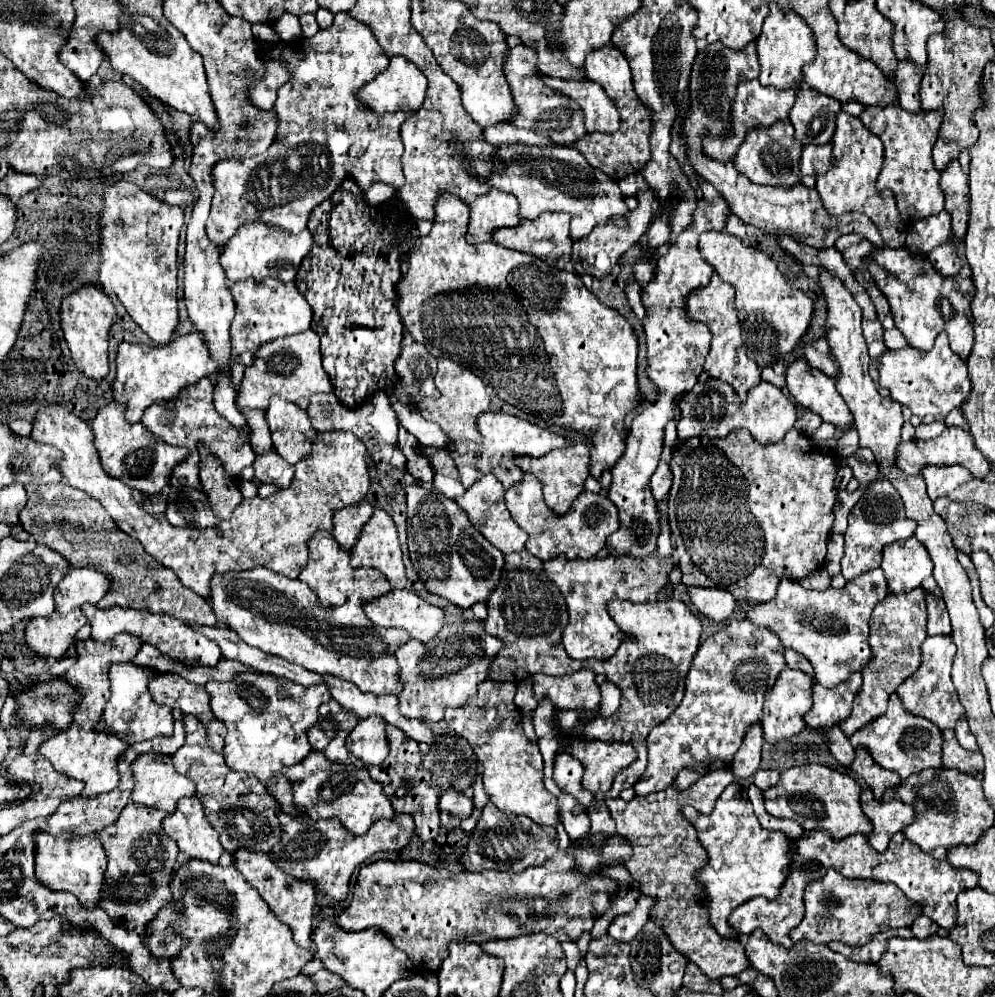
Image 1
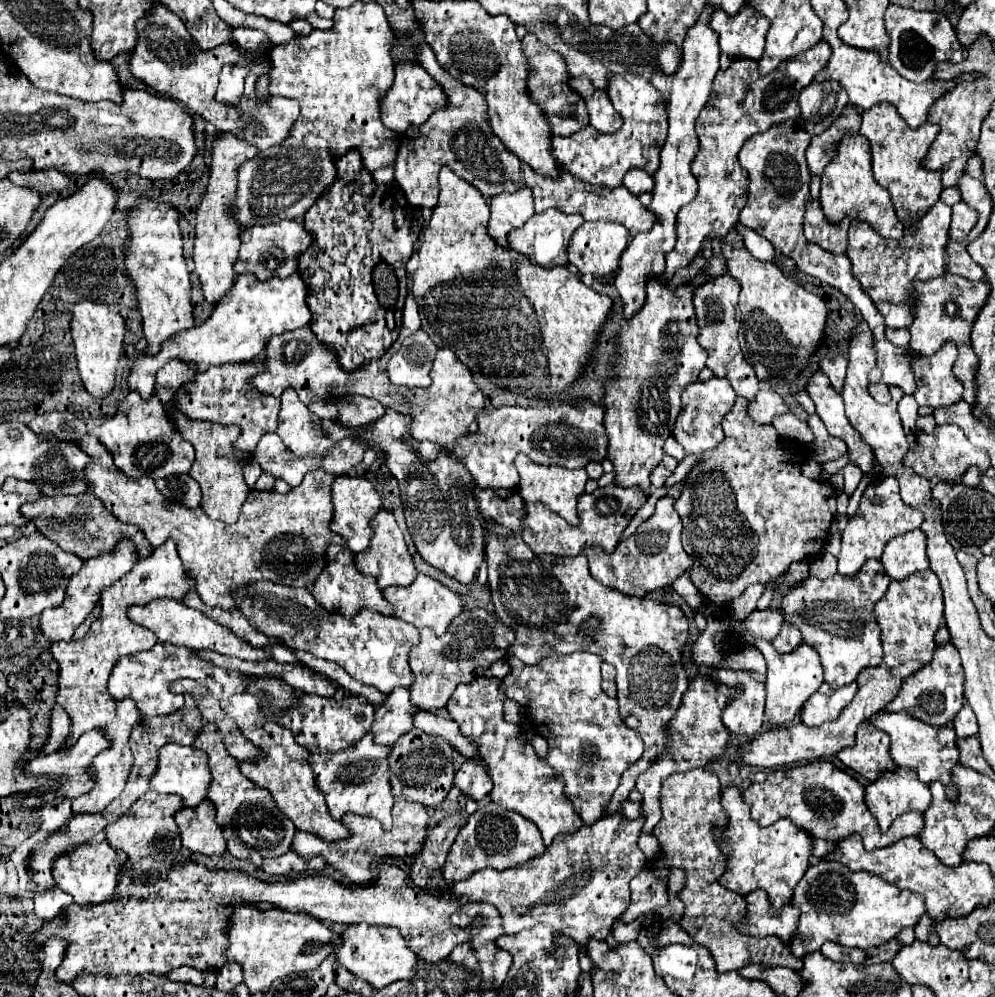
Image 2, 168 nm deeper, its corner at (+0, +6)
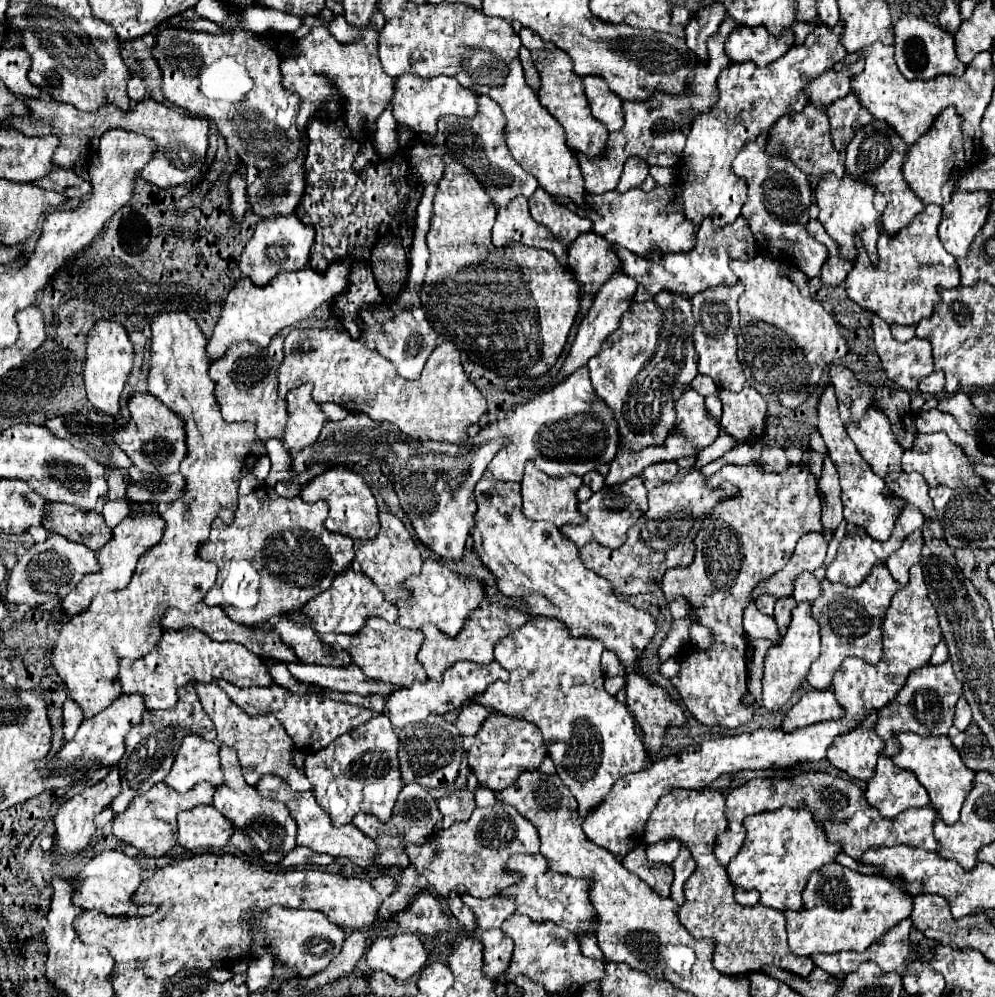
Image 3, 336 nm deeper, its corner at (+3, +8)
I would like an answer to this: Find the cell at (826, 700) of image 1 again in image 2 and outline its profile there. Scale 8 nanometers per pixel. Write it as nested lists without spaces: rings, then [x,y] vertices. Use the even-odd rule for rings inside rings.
[[[855,682],[839,690],[833,690],[823,684],[815,694],[811,694],[811,698],[801,708],[801,722],[805,726],[821,726],[823,722],[837,720],[841,710],[853,700],[855,692],[857,692]]]

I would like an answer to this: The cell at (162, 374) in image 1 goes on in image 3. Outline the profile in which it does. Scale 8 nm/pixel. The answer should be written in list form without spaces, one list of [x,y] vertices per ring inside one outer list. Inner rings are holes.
[[[342,260],[336,264],[330,264],[326,272],[316,272],[312,268],[302,268],[296,272],[280,272],[270,280],[270,284],[258,288],[248,278],[240,278],[238,284],[228,292],[228,298],[224,302],[222,314],[214,326],[212,336],[206,344],[206,356],[210,362],[220,360],[226,350],[232,344],[238,342],[254,342],[266,348],[270,340],[284,332],[284,328],[292,328],[306,320],[316,308],[328,304],[332,298],[342,294],[348,284],[348,272],[350,272],[350,260]]]

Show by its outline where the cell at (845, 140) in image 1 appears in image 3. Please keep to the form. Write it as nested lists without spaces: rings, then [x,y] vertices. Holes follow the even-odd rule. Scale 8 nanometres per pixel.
[[[822,176],[816,188],[816,202],[820,208],[818,220],[826,228],[828,236],[834,238],[840,244],[840,254],[848,260],[856,258],[856,244],[854,244],[854,234],[860,234],[862,246],[866,248],[872,264],[876,264],[878,254],[876,254],[876,240],[880,236],[880,214],[872,206],[874,198],[874,186],[872,184],[862,184],[862,180],[852,180],[850,176]]]

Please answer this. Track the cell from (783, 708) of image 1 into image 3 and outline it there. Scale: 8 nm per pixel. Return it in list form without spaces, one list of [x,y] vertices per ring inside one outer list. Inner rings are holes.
[[[800,602],[792,612],[792,622],[788,626],[786,636],[782,638],[782,644],[768,648],[764,664],[764,696],[762,696],[762,706],[768,712],[778,712],[780,708],[784,708],[790,702],[792,694],[806,682],[808,668],[820,656],[818,630],[820,630],[818,622],[810,616],[810,602]]]

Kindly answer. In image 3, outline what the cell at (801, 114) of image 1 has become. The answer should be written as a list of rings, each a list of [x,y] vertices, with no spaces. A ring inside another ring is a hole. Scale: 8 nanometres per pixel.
[[[864,60],[854,62],[852,66],[842,68],[840,72],[828,70],[822,76],[814,78],[808,86],[806,86],[806,96],[810,96],[810,104],[814,104],[816,108],[828,108],[834,100],[850,94],[850,78],[858,72],[862,72],[864,68]]]

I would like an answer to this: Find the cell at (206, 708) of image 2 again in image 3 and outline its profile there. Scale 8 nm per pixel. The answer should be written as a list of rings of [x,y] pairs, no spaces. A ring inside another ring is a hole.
[[[194,682],[194,688],[198,692],[198,698],[204,706],[204,710],[208,712],[208,716],[213,721],[219,746],[234,746],[238,752],[238,760],[242,766],[242,774],[248,780],[248,784],[256,786],[258,778],[262,778],[264,774],[278,774],[280,778],[291,783],[293,790],[298,792],[313,790],[314,786],[306,778],[304,772],[296,770],[290,758],[290,750],[294,748],[292,738],[286,734],[284,726],[272,716],[256,716],[250,718],[248,714],[244,714],[238,706],[234,706],[234,702],[228,698],[226,692],[222,692],[216,684],[204,684],[204,682]]]

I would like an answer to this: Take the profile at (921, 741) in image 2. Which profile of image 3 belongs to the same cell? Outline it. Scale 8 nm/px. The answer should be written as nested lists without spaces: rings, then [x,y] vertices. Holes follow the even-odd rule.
[[[902,732],[902,734],[896,734],[896,740],[898,740],[898,746],[900,746],[900,752],[894,754],[892,762],[898,768],[914,772],[918,782],[928,790],[930,802],[940,812],[942,820],[946,824],[954,824],[960,816],[960,808],[962,808],[966,794],[972,790],[974,772],[964,766],[958,750],[954,748],[954,744],[950,742],[948,736],[924,738],[924,736],[918,736],[914,732]]]

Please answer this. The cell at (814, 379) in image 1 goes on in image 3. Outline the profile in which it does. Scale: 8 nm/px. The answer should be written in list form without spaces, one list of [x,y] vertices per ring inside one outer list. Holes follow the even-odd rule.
[[[832,386],[824,388],[820,402],[818,402],[818,430],[828,446],[830,460],[834,462],[834,466],[840,474],[842,504],[844,504],[846,522],[852,522],[852,524],[864,528],[876,540],[888,540],[892,530],[894,530],[896,516],[902,508],[902,500],[900,498],[888,500],[888,496],[886,496],[888,488],[886,488],[884,480],[872,472],[872,468],[866,464],[866,460],[862,460],[862,456],[858,456],[858,450],[854,448],[854,442],[850,440],[850,436],[844,430],[844,424],[838,416],[838,402],[836,402]]]

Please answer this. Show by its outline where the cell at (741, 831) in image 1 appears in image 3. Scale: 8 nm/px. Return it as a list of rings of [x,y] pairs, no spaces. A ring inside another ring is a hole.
[[[780,808],[774,812],[758,814],[758,830],[750,830],[746,840],[728,864],[728,878],[734,886],[742,890],[758,890],[760,904],[774,910],[800,910],[802,898],[800,892],[808,876],[818,870],[822,864],[832,862],[834,856],[842,852],[842,846],[828,842],[822,828],[814,822],[812,814],[806,808]]]

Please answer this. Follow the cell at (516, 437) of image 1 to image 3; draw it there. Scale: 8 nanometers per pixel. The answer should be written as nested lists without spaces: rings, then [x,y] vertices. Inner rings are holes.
[[[586,366],[578,368],[550,392],[518,404],[502,420],[482,426],[468,444],[478,446],[498,438],[506,440],[506,446],[494,456],[488,472],[504,482],[520,482],[526,460],[536,462],[538,468],[550,476],[584,476],[590,470],[598,470],[602,464],[610,464],[618,450],[616,422],[608,406],[598,400]]]

